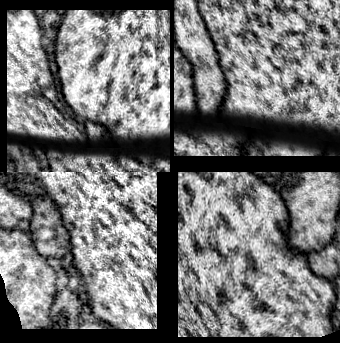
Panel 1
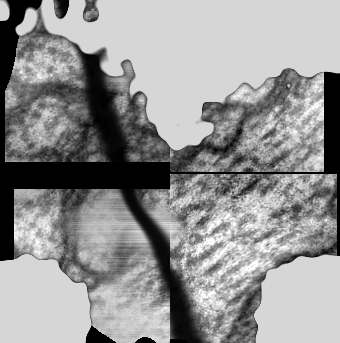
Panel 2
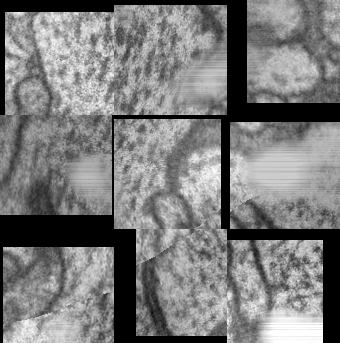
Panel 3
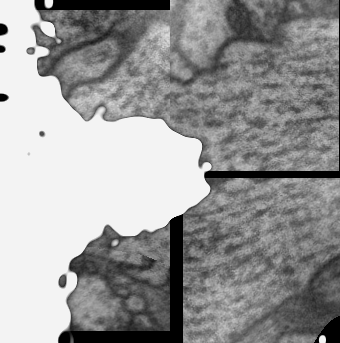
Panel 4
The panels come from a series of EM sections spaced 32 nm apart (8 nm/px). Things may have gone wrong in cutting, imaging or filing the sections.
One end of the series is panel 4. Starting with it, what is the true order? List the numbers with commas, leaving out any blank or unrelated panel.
4, 1, 2, 3

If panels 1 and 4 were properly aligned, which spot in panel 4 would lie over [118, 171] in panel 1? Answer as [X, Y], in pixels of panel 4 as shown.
[245, 248]

